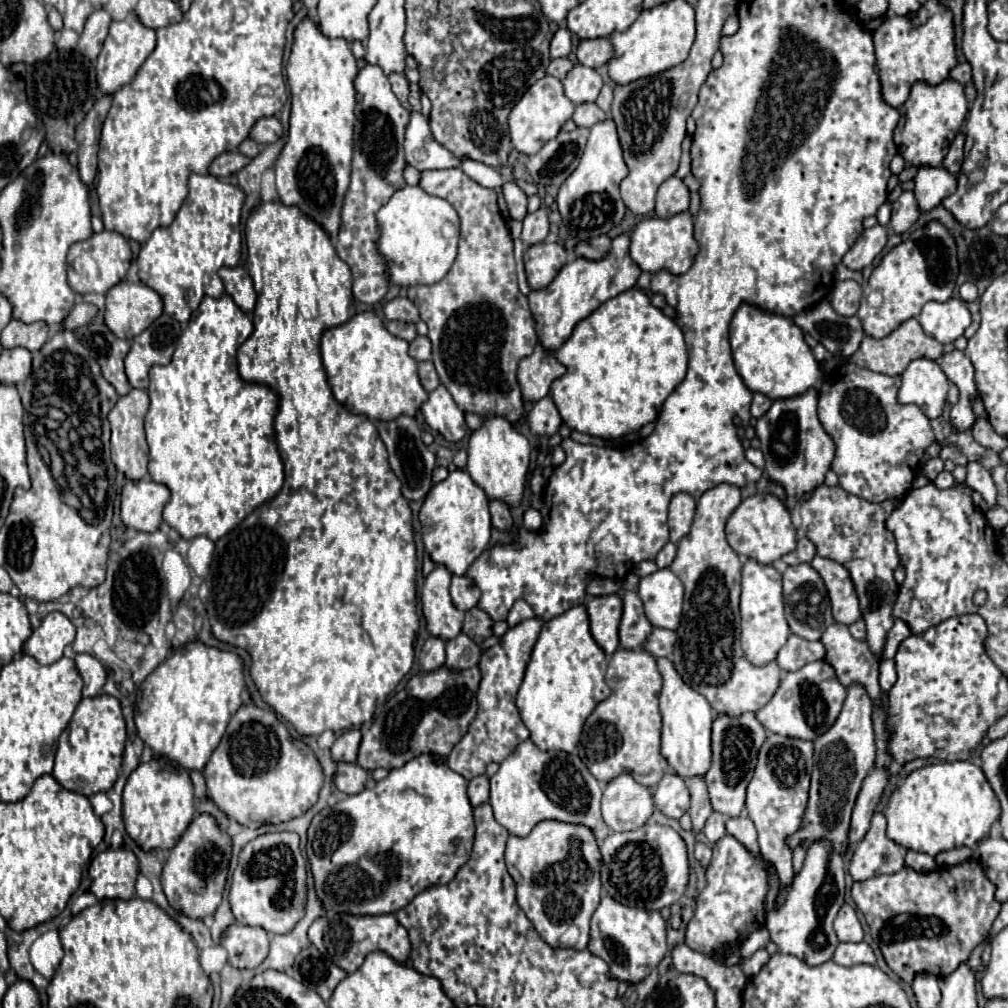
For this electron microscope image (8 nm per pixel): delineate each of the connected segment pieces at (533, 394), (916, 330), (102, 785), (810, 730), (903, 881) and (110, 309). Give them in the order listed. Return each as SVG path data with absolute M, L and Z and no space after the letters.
M541 345L535 347L533 355L525 357L519 363L517 381L525 401L539 401L549 395L549 389L557 377L565 375L565 367L553 357L547 355Z
M909 319L909 321L901 323L899 329L895 329L891 335L887 335L883 339L865 337L859 351L851 357L851 361L855 361L863 369L869 369L869 371L875 371L875 373L885 373L889 377L897 377L917 357L929 357L931 361L937 361L937 359L943 357L943 353L945 353L943 345L939 341L935 341L933 337L927 337L917 319Z
M101 693L95 697L85 697L77 705L67 729L59 737L59 747L55 755L53 777L69 791L81 791L83 795L109 791L117 781L117 771L121 767L121 757L125 749L125 719L121 713L119 699Z
M813 661L799 671L783 673L779 689L775 691L771 701L757 711L757 719L771 733L813 741L835 723L845 695L845 687L837 681L831 665L827 661Z
M965 861L955 867L945 867L945 871L917 873L915 869L903 867L893 875L871 877L853 883L851 897L863 911L873 941L879 941L887 965L903 981L911 983L915 973L921 971L947 977L957 965L969 959L971 951L989 935L1001 909L1001 903L995 899L995 889L997 885L985 877L977 861Z
M132 262L125 281L117 283L107 293L107 309L105 309L107 327L121 339L133 339L135 335L145 331L161 313L163 313L163 301L159 293L140 283L138 268L135 262Z

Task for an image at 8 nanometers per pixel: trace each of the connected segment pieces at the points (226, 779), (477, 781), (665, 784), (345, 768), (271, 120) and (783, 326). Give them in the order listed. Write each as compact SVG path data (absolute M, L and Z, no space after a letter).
M255 705L241 707L229 721L227 731L205 765L209 799L239 825L257 829L265 823L279 825L301 817L315 803L323 783L323 771L313 751L293 741L287 727L273 711Z
M485 775L473 777L469 781L467 793L469 793L469 801L471 801L473 807L479 807L479 805L487 803L489 801L489 779Z
M671 771L665 773L653 793L653 801L663 815L679 819L689 809L689 791L685 787L683 777L677 777Z
M339 763L335 773L335 787L347 795L361 793L367 783L367 771L355 763Z
M263 117L251 129L251 139L255 139L259 145L269 145L281 139L281 135L283 135L283 127L277 117Z
M741 305L731 321L731 353L737 373L753 393L763 393L771 401L799 397L817 387L821 379L819 361L803 339L803 331L783 315Z

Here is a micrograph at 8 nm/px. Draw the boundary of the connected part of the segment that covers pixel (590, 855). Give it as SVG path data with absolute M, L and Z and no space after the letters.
M541 821L527 837L509 835L507 871L517 887L517 903L551 947L585 949L589 921L601 899L601 853L591 829L559 821Z

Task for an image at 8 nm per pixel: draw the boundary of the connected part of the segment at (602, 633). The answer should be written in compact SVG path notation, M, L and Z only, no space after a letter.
M619 595L593 597L587 603L591 635L607 655L613 655L619 647L617 629L621 621L621 607L623 607L623 601Z

